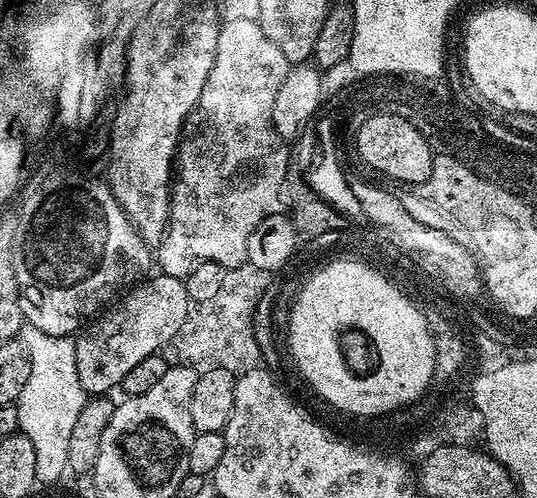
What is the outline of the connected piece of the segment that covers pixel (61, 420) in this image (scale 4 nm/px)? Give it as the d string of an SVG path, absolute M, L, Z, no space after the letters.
M29 327L24 330L23 344L31 359L31 379L27 379L27 387L23 387L23 395L19 395L16 407L19 411L19 430L31 439L35 446L35 471L38 482L57 481L67 473L67 446L71 439L71 430L75 428L75 419L79 419L79 411L83 411L87 400L85 389L79 383L79 371L75 363L76 340L72 336L52 337L43 331Z

